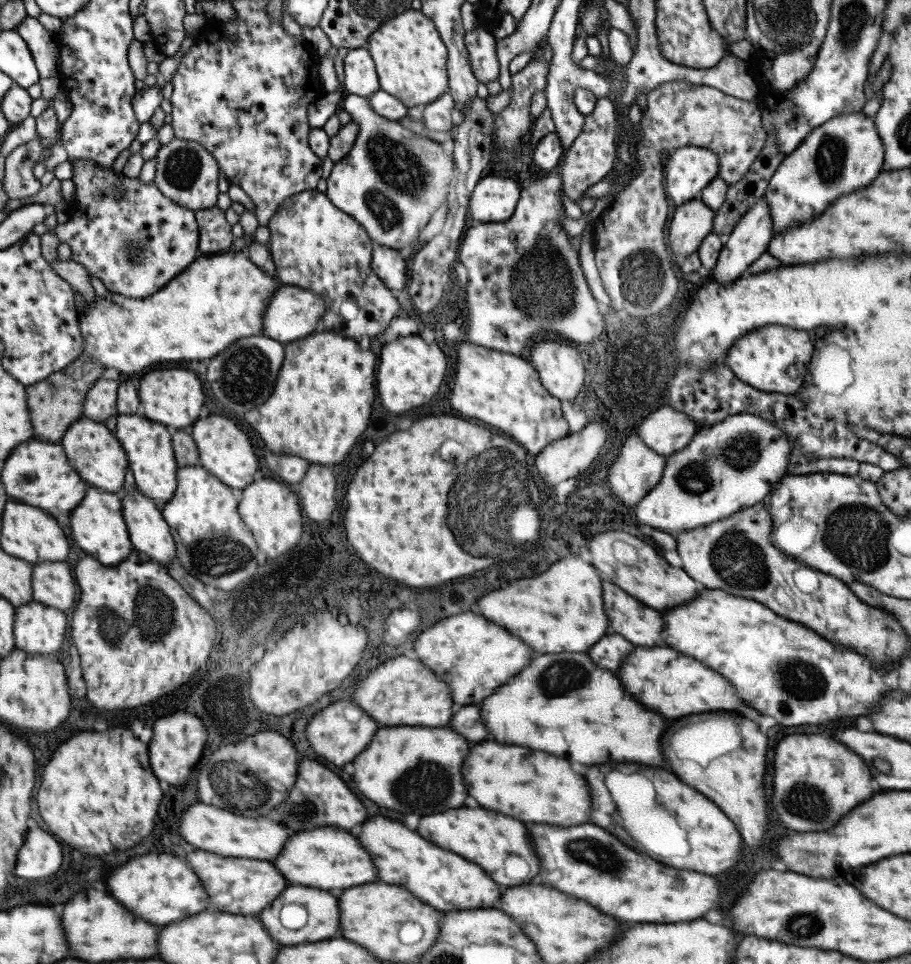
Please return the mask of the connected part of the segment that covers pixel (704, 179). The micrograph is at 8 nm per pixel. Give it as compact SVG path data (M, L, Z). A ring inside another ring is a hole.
M681 147L665 156L664 192L675 206L697 198L706 184L718 176L717 155L706 148Z

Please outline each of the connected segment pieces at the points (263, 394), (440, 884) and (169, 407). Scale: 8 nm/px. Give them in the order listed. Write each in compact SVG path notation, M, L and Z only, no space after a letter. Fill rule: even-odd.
M261 334L237 340L229 348L225 348L221 354L217 354L213 360L209 360L205 382L209 384L215 398L225 408L233 410L235 414L245 414L247 410L261 404L271 394L275 376L281 368L283 348L282 343Z
M375 816L369 822L361 824L357 840L371 856L377 878L381 882L403 886L423 904L429 904L437 910L467 910L493 906L493 902L501 894L499 886L489 880L489 876L485 876L479 866L433 846L399 822Z
M155 370L141 376L137 397L141 415L171 431L188 430L203 406L201 384L189 370Z

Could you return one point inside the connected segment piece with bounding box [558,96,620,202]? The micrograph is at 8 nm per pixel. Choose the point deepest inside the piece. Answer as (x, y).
(589, 158)

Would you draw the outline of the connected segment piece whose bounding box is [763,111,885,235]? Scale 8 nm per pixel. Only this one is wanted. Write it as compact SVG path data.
M861 111L834 116L812 128L792 153L781 158L781 163L768 180L763 197L768 206L774 235L784 232L785 228L799 226L813 216L819 216L839 196L849 194L851 190L857 190L861 186L867 186L881 170L885 170L883 155L883 147L872 117L865 116Z

